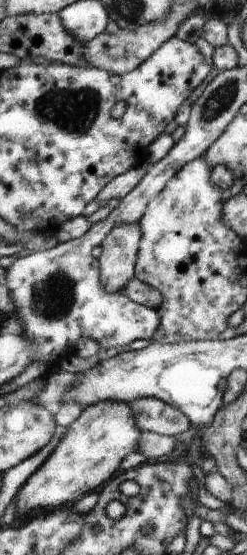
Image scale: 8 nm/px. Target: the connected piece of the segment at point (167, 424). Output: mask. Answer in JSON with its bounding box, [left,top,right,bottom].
[129,397,191,436]

